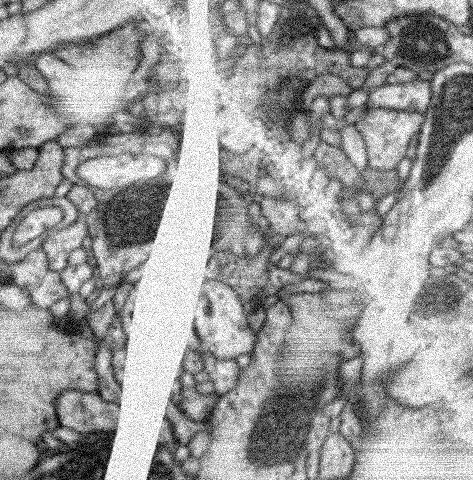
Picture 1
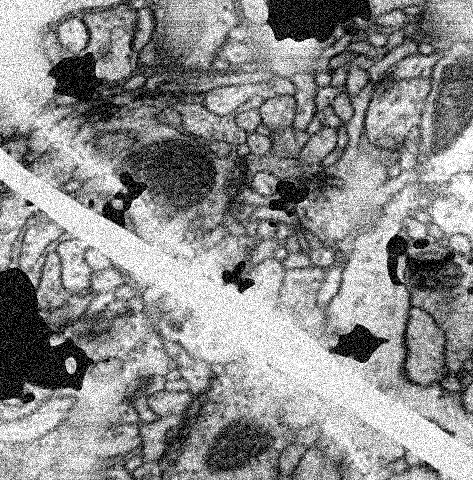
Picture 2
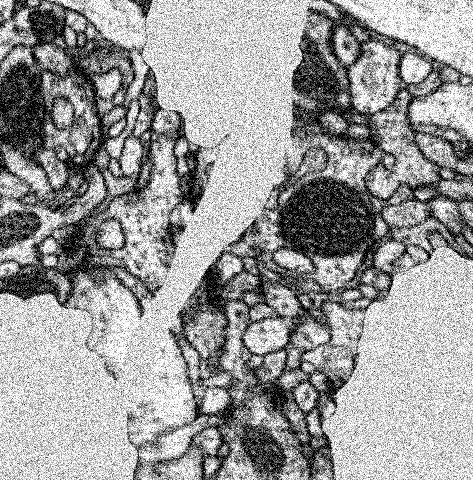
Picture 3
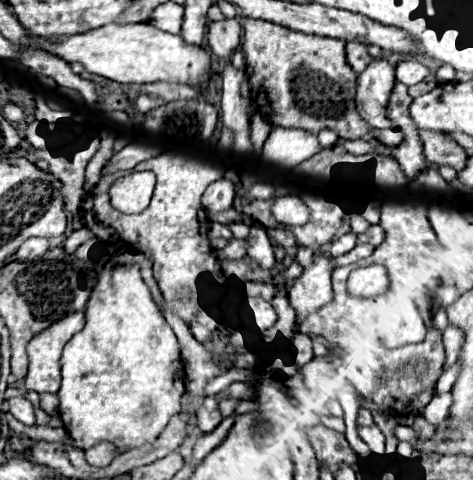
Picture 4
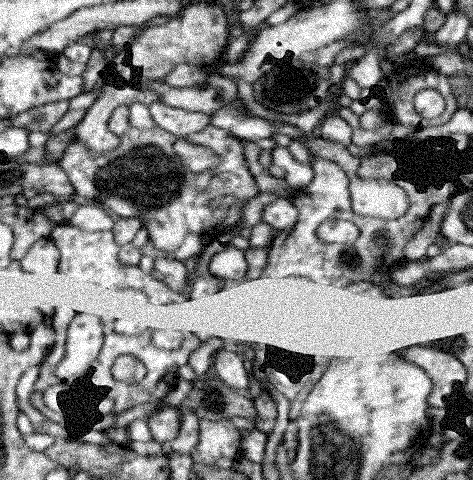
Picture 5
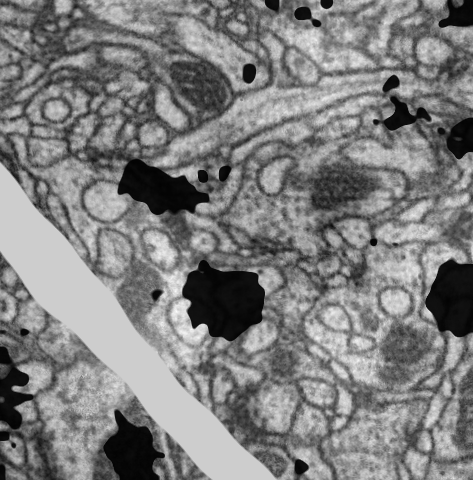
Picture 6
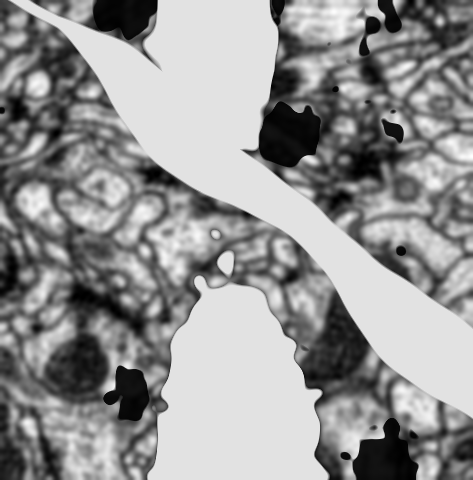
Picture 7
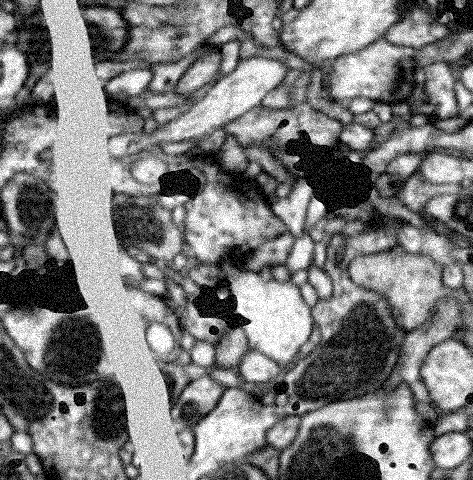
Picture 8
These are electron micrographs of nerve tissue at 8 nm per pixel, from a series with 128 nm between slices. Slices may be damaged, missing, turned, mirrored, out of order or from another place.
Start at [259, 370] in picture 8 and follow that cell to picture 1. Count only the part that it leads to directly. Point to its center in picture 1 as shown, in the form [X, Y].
[215, 319]

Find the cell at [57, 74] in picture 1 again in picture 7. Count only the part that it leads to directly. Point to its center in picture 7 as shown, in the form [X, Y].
[39, 86]

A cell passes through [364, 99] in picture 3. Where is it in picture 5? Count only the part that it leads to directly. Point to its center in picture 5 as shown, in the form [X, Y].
[83, 102]

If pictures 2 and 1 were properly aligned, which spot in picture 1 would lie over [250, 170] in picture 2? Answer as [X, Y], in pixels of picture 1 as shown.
[266, 214]

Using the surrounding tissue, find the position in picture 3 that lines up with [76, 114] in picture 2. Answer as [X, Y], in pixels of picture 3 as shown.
[396, 141]

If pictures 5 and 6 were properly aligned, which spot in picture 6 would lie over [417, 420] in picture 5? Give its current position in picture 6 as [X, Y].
[49, 435]

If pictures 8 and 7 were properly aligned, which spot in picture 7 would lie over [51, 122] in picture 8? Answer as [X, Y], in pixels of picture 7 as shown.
[56, 138]

